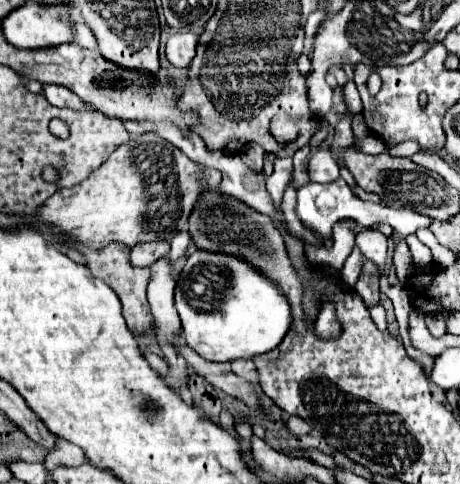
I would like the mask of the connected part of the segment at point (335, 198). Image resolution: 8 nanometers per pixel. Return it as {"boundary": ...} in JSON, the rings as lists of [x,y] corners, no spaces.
{"boundary":[[[308,182],[304,186],[300,186],[296,190],[296,214],[300,216],[300,222],[304,226],[308,226],[310,230],[314,230],[316,234],[320,234],[324,240],[326,238],[332,238],[332,226],[342,220],[342,218],[352,218],[352,220],[358,220],[360,224],[374,224],[374,222],[386,222],[390,224],[392,228],[398,228],[398,244],[392,252],[392,262],[396,267],[396,274],[398,279],[402,283],[406,283],[410,276],[414,272],[414,266],[412,265],[412,254],[406,246],[406,236],[408,234],[414,234],[418,228],[428,228],[434,218],[430,216],[424,216],[416,210],[394,210],[394,208],[388,208],[384,204],[374,204],[374,202],[364,202],[360,198],[356,198],[352,194],[352,190],[346,182],[332,182],[332,184],[318,184],[318,182]]]}

